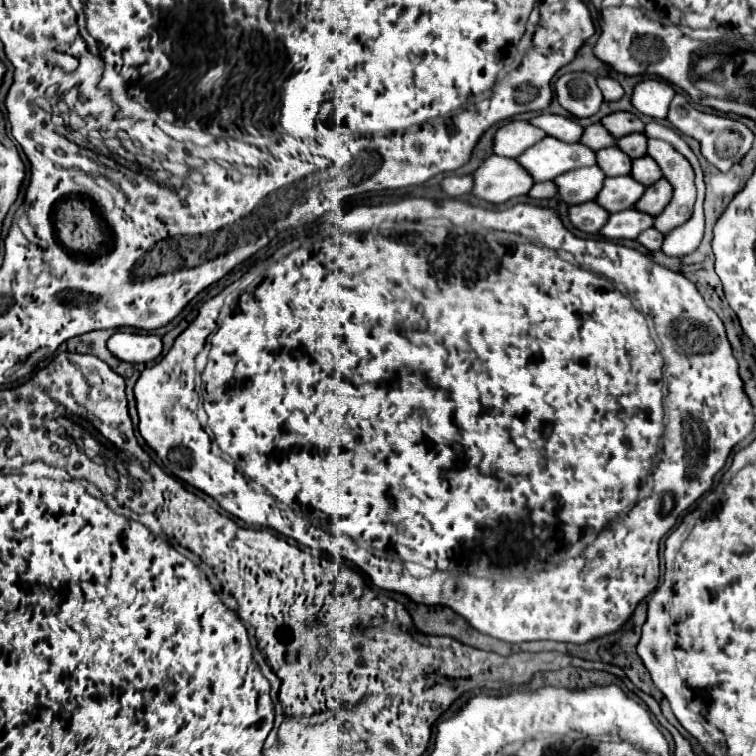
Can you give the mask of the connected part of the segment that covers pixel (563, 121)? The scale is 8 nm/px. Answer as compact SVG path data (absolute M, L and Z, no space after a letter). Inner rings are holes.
M536 115L530 119L532 125L540 127L546 131L546 135L552 137L560 137L560 141L580 141L584 127L578 125L574 119L570 117L562 117L562 115Z

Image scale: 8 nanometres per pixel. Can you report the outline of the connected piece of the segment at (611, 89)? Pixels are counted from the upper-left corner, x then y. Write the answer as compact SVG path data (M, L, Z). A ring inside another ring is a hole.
M602 77L602 79L598 79L598 87L602 89L604 101L618 101L618 99L624 97L624 89L622 89L622 85L616 79Z

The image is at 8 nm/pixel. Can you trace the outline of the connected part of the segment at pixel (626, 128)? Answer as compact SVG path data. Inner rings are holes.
M618 111L618 113L610 113L602 119L602 125L616 137L624 137L630 133L642 133L644 131L644 123L630 111Z

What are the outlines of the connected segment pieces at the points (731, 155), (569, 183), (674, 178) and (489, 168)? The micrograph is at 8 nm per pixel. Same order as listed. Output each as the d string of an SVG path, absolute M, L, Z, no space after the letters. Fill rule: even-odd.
M676 95L672 105L670 105L670 113L668 113L668 121L682 133L694 137L696 141L700 141L702 145L702 155L716 165L720 171L728 171L732 165L736 165L752 147L754 143L754 133L736 119L730 117L722 117L716 113L706 113L706 111L698 111L696 107L692 107L688 103L688 99L684 95Z
M594 165L594 167L582 167L562 173L560 177L554 179L554 183L558 185L560 199L566 201L568 205L576 205L576 203L592 201L600 193L604 179L606 175L602 173L602 169Z
M660 139L648 141L648 155L658 161L664 179L668 179L674 187L674 197L668 207L656 217L654 227L662 233L670 233L678 225L684 225L692 217L692 207L696 201L696 185L694 185L694 169L672 145Z
M492 155L474 171L472 193L488 203L500 205L512 197L528 195L532 185L532 175L516 159Z

